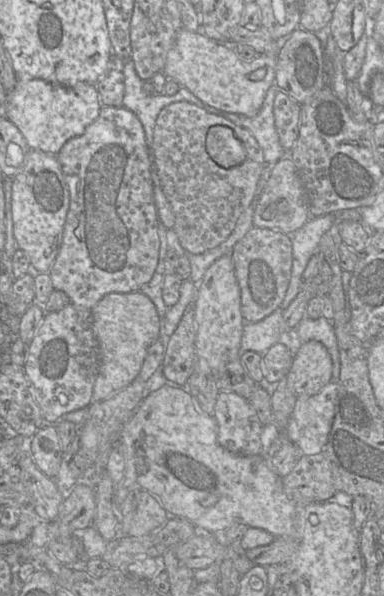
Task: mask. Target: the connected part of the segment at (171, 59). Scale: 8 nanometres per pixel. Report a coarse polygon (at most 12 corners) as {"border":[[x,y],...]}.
{"border":[[183,27],[162,72],[214,108],[254,117],[277,56],[245,61]]}

